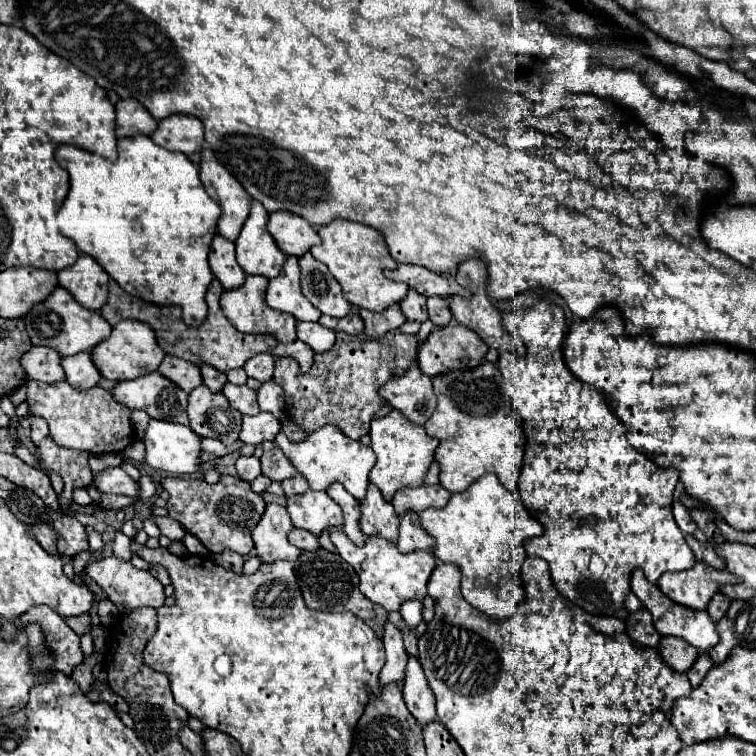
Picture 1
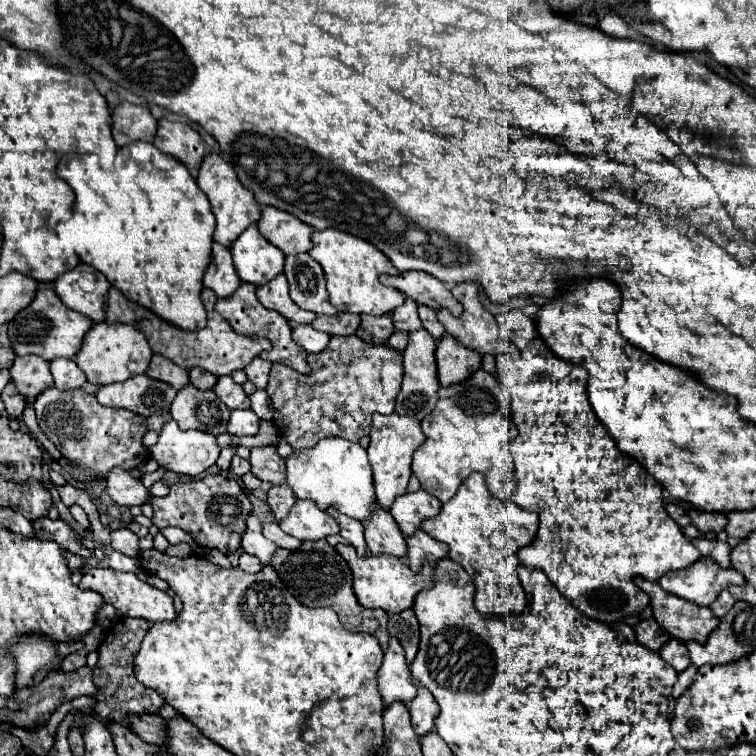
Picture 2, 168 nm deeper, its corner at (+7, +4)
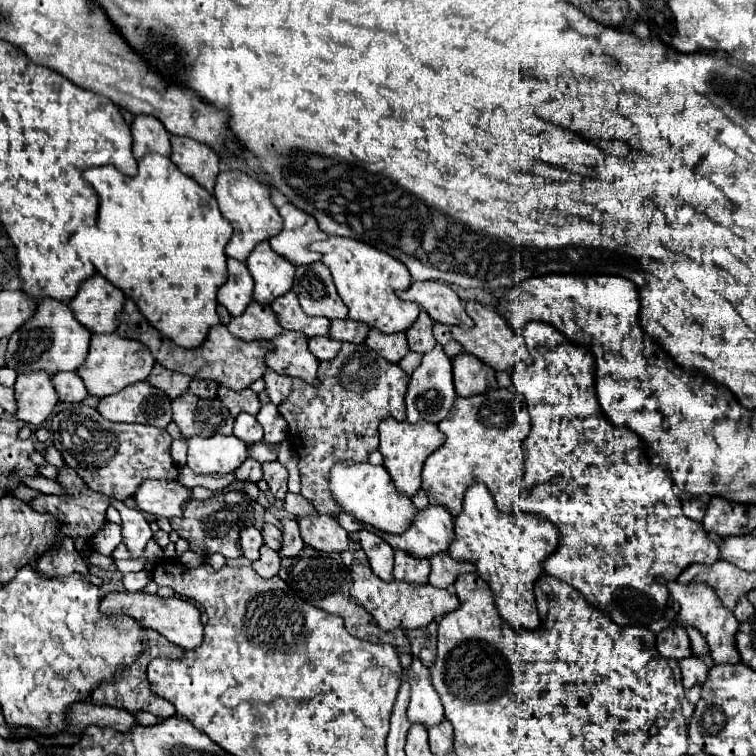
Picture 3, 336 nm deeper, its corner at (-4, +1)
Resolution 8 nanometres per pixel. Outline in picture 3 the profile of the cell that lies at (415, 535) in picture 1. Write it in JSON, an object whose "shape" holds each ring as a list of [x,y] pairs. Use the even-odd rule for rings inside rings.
{"shape":[[[447,551],[433,555],[431,559],[429,583],[433,587],[451,587],[461,573],[475,573],[475,565],[471,561],[455,561]]]}

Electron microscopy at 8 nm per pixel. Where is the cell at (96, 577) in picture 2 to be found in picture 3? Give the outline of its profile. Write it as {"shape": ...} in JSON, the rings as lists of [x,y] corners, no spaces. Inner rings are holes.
{"shape":[[[111,591],[101,599],[99,609],[105,615],[129,615],[135,621],[139,621],[141,627],[149,627],[159,631],[167,641],[171,641],[177,647],[183,649],[195,649],[201,639],[203,639],[203,625],[201,625],[201,613],[195,605],[191,605],[189,601],[183,601],[181,597],[159,597],[159,595],[151,595],[145,591],[137,591],[137,593],[129,593],[129,591]]]}

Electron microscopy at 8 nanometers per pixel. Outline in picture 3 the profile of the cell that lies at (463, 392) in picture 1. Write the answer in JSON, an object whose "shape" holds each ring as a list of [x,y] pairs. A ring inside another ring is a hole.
{"shape":[[[499,387],[473,397],[457,397],[447,419],[439,423],[445,443],[423,465],[423,489],[429,495],[429,503],[443,505],[453,515],[459,515],[467,487],[481,481],[491,491],[497,507],[511,513],[517,485],[523,481],[521,441],[529,433],[529,425],[525,399],[517,391]]]}

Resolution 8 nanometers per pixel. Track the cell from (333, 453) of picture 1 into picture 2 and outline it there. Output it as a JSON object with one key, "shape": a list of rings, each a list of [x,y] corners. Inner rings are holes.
{"shape":[[[324,438],[312,450],[300,450],[286,460],[288,478],[286,484],[292,488],[296,498],[312,500],[320,508],[328,510],[330,506],[340,508],[350,518],[360,522],[368,520],[368,512],[372,512],[372,504],[376,502],[372,470],[366,456],[366,450],[344,438]]]}

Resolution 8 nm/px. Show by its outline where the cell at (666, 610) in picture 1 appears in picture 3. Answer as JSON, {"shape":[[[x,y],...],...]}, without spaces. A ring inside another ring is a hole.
{"shape":[[[667,583],[667,589],[669,589],[669,595],[675,603],[679,603],[679,621],[689,625],[689,627],[695,627],[707,641],[709,649],[711,649],[711,659],[715,663],[739,663],[739,653],[735,649],[735,633],[737,633],[737,619],[733,617],[733,613],[729,609],[725,609],[721,603],[719,603],[719,597],[715,595],[715,591],[711,591],[711,587],[707,587],[705,583],[703,585],[681,585],[681,583]]]}

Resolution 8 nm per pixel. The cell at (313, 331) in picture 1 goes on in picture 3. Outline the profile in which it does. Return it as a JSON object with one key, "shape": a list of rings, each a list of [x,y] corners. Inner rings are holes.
{"shape":[[[311,337],[309,339],[309,351],[319,359],[319,361],[327,361],[333,359],[339,353],[341,341],[331,339],[331,337]]]}

